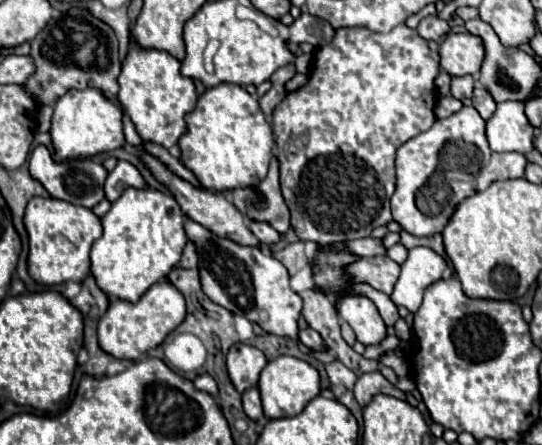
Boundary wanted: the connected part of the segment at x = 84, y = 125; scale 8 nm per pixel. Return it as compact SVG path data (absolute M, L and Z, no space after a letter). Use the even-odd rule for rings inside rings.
M88 87L82 91L70 89L56 101L50 135L56 149L56 157L70 159L70 157L92 157L96 153L122 147L126 143L122 129L124 125L120 105L114 99L108 99L100 89Z

